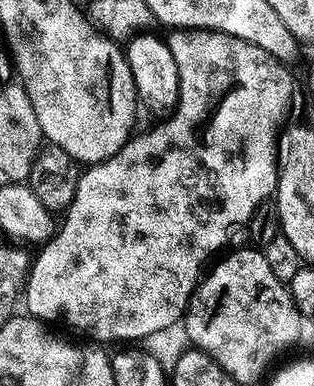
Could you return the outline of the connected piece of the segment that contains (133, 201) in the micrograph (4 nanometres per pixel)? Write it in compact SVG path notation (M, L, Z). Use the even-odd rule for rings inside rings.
M177 31L172 34L171 37L171 48L175 55L175 63L179 67L179 99L177 100L177 108L172 110L171 116L162 125L154 127L150 133L145 133L142 137L134 136L126 145L123 146L119 152L106 161L101 161L97 165L88 166L82 172L79 183L75 187L75 199L71 199L68 209L64 210L63 217L65 222L60 222L59 228L54 232L53 236L48 241L44 242L40 246L41 249L32 258L29 266L29 276L23 286L23 305L25 301L24 312L30 317L35 317L39 321L46 323L54 323L53 321L62 321L65 325L70 325L73 329L78 329L81 333L86 333L89 338L97 343L105 343L101 341L125 341L121 343L141 343L144 342L145 338L155 335L157 331L163 331L167 327L178 324L184 318L185 308L188 307L189 301L193 298L193 290L197 288L199 282L203 277L203 270L206 268L205 260L208 259L212 253L220 254L222 250L226 248L225 240L229 237L229 229L233 229L236 225L244 226L251 219L253 212L263 204L264 201L270 200L276 194L277 191L277 139L278 136L286 124L287 118L285 116L289 113L289 108L293 105L293 77L288 73L286 66L282 62L275 60L271 55L267 55L267 51L263 51L263 47L255 47L251 43L247 43L243 39L235 39L231 35L226 33L207 33L204 31Z

